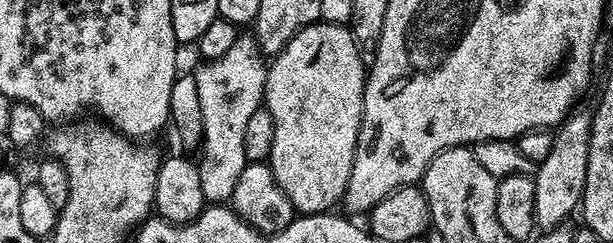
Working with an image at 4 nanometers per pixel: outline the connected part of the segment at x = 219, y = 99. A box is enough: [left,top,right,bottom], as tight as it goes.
[194,35,268,206]

